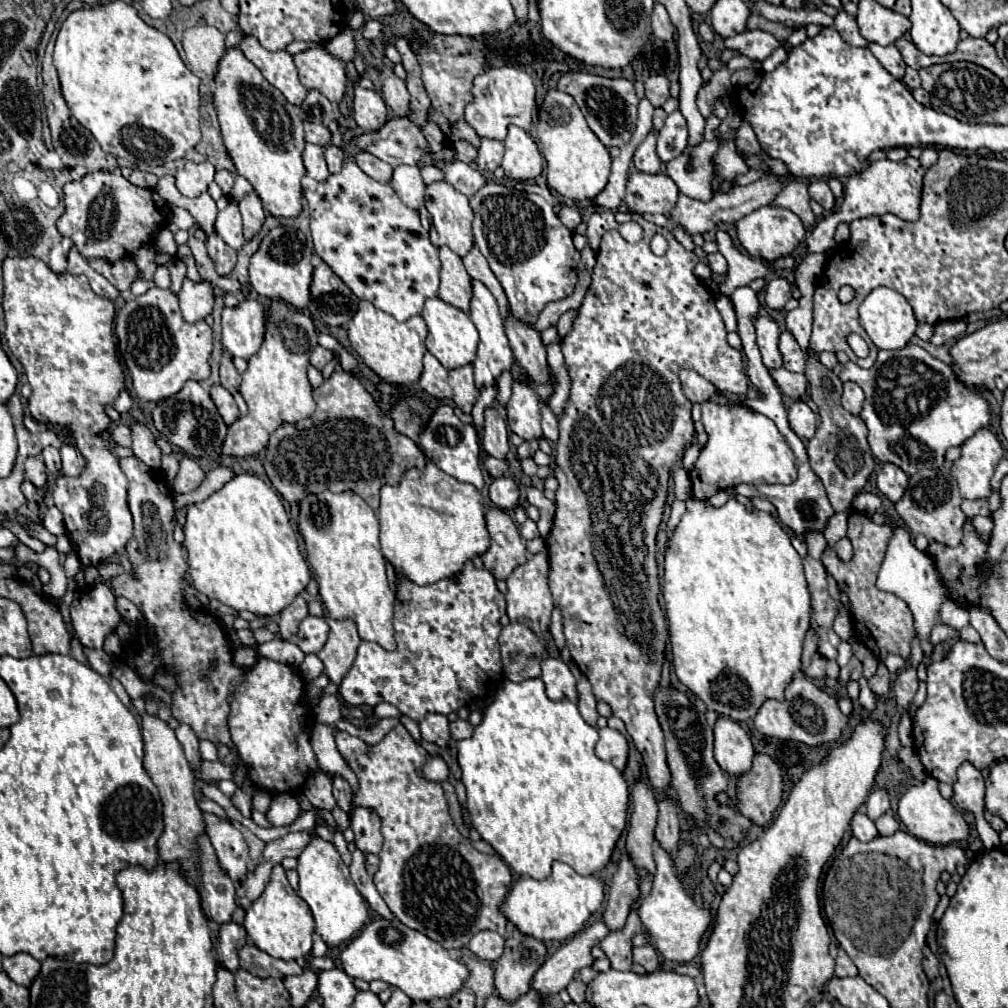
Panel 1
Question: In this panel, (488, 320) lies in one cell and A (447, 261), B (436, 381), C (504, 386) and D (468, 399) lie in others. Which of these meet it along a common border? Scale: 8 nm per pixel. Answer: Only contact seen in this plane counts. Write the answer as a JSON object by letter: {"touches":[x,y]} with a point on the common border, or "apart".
{"A":{"touches":[471,296]},"B":"apart","C":{"touches":[499,376]},"D":{"touches":[473,378]}}

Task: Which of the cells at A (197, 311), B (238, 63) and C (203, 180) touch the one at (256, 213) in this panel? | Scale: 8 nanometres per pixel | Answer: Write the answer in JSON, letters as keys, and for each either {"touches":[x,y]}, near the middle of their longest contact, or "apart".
{"A":"apart","B":{"touches":[258,197]},"C":"apart"}

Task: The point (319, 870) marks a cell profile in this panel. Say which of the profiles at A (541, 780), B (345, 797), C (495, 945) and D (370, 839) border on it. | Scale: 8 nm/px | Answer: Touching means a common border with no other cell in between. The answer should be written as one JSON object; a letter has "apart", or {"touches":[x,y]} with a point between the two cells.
{"A":"apart","B":"apart","C":"apart","D":"apart"}

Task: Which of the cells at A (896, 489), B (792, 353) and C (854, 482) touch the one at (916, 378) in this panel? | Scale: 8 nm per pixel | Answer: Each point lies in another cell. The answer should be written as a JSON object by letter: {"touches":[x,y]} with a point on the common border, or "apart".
{"A":{"touches":[897,466]},"B":"apart","C":{"touches":[836,376]}}

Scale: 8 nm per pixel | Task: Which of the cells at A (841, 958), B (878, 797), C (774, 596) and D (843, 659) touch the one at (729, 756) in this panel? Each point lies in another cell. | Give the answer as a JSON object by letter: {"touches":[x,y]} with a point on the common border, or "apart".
{"A":"apart","B":"apart","C":{"touches":[731,718]},"D":"apart"}

